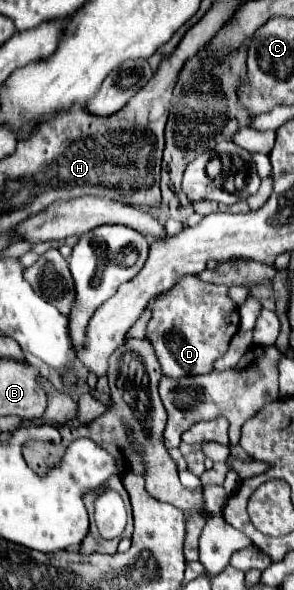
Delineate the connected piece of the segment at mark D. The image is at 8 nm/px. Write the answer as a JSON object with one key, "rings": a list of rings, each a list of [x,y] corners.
{"rings":[[[196,275],[180,279],[170,291],[152,299],[148,307],[152,311],[148,339],[156,349],[164,375],[172,379],[212,373],[214,361],[226,353],[240,325],[238,305],[228,297],[228,287],[204,283]]]}

